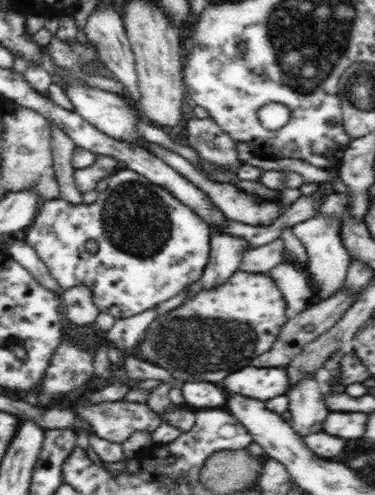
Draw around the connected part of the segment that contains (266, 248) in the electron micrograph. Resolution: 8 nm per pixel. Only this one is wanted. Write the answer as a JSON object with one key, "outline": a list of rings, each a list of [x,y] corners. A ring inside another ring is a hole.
{"outline":[[[275,239],[259,248],[247,249],[239,263],[238,270],[241,272],[254,272],[255,274],[266,274],[277,264],[288,260],[285,254],[283,239]]]}

